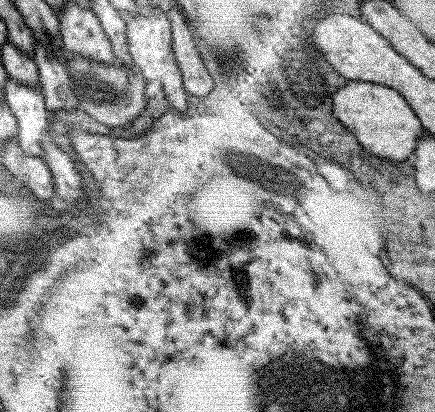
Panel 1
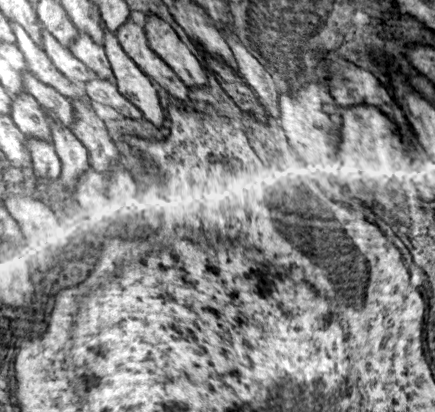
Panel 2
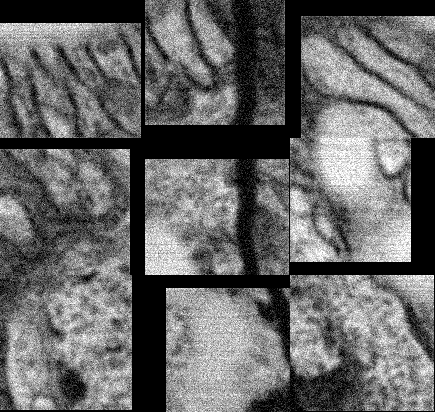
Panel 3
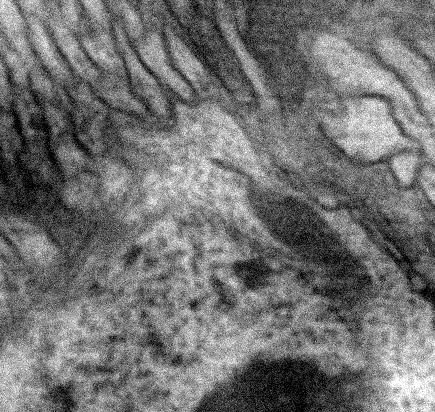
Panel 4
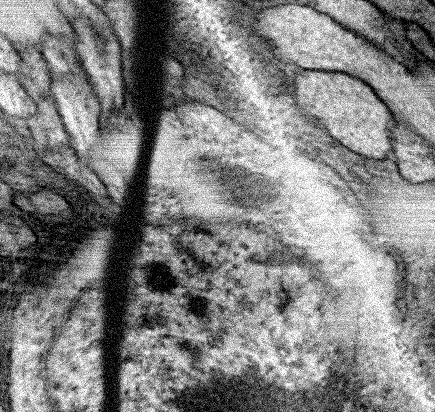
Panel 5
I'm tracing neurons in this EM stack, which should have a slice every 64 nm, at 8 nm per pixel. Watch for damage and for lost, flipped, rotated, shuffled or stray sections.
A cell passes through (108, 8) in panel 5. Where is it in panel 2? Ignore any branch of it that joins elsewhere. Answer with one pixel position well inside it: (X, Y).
(94, 57)

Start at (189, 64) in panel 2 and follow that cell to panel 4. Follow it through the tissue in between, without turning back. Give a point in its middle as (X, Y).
(192, 69)

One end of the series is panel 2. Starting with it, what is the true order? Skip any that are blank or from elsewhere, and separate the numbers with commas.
2, 4, 3, 1, 5

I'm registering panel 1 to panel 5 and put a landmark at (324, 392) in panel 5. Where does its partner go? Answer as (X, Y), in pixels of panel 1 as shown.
(366, 368)

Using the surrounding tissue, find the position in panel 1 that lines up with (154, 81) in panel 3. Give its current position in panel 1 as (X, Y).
(130, 105)

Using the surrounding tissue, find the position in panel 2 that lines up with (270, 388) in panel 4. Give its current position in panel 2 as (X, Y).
(295, 409)

